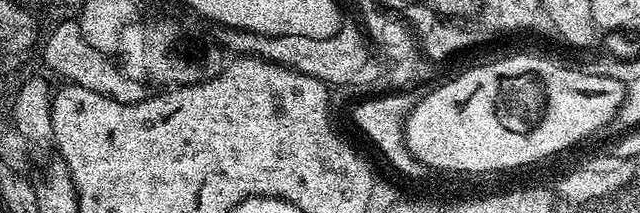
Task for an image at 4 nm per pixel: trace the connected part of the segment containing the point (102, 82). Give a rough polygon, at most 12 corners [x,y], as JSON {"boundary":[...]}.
{"boundary":[[79,21],[58,23],[45,64],[65,83],[140,102],[145,83],[86,44]]}

